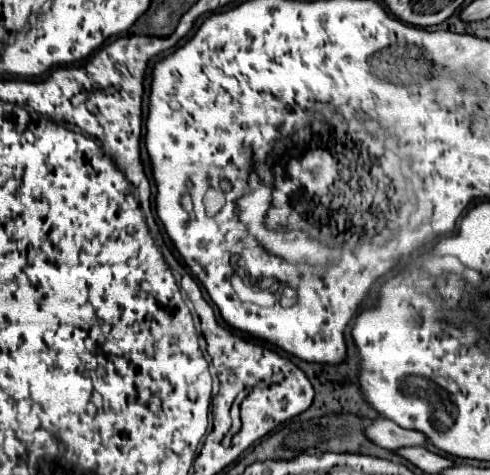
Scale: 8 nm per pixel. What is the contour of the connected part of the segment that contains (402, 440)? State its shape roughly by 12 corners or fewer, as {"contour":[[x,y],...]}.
{"contour":[[377,418],[367,438],[389,450],[425,446],[423,432]]}

